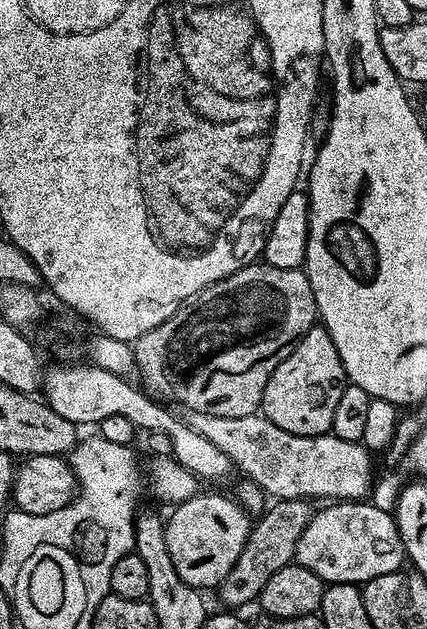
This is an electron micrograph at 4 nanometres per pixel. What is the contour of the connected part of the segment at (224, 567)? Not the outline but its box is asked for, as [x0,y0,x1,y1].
[164,493,253,589]

